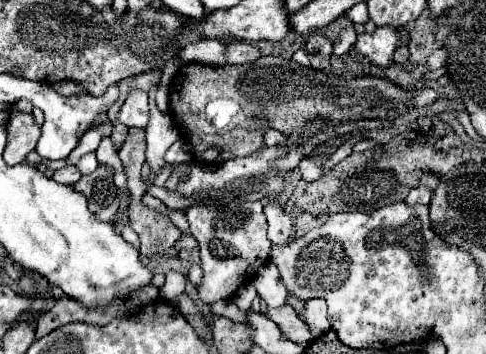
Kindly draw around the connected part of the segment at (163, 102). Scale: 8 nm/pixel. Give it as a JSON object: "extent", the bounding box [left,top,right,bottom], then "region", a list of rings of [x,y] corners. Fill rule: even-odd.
{"extent":[155,88,170,114],"region":[[[159,88],[156,94],[155,103],[159,111],[161,111],[161,113],[169,114],[170,113],[169,91],[164,88]]]}

